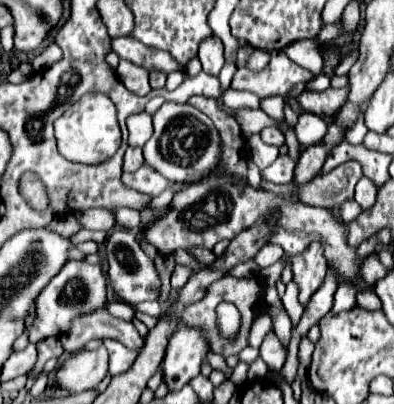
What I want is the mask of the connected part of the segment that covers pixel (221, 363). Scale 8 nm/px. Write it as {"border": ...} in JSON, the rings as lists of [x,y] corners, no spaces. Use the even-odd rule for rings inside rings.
{"border":[[[209,352],[209,354],[207,354],[207,362],[209,362],[209,364],[211,364],[215,370],[225,372],[225,374],[227,374],[227,378],[231,376],[231,368],[225,364],[225,358],[221,358],[221,356],[217,356],[217,354]]]}

